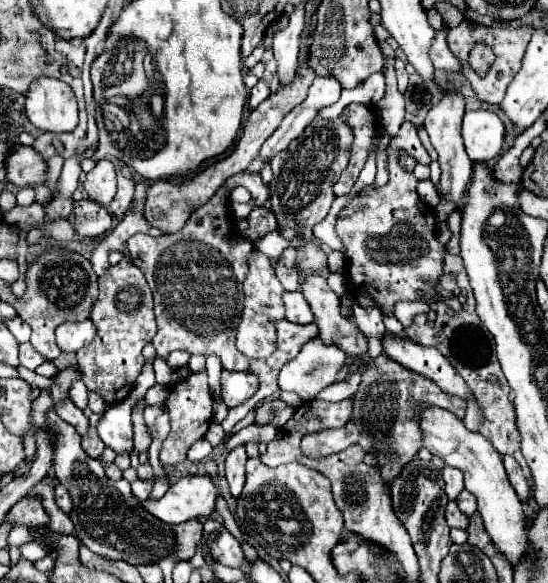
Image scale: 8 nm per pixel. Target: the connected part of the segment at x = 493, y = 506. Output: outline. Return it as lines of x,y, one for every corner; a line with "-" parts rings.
423,402
417,414
419,414
419,428
423,434
423,448
427,448
433,456
439,456
447,466
459,468
465,474
465,488
473,492
473,496
479,502
479,512
483,516
485,530
489,532
495,546
515,566
527,554
529,542
525,534
525,514
521,508
521,500
507,480
501,454
481,434
467,430
463,426
463,420
459,420
449,410

